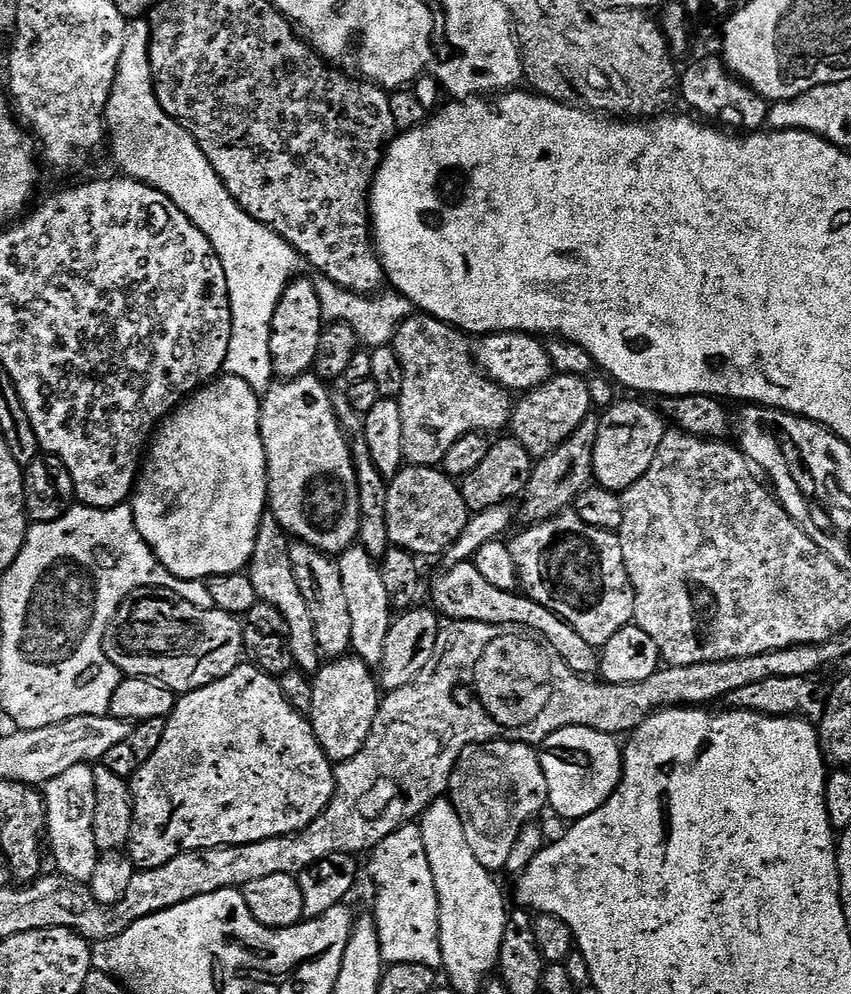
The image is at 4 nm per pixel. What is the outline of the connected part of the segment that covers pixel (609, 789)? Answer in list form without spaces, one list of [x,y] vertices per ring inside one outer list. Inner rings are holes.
[[[609,735],[606,741],[606,748],[598,752],[600,765],[595,768],[593,779],[590,778],[587,782],[581,768],[569,764],[562,755],[552,752],[542,758],[540,774],[544,780],[548,804],[554,813],[568,819],[568,822],[597,812],[612,797],[620,784],[621,770],[624,768],[624,742],[619,735]]]

